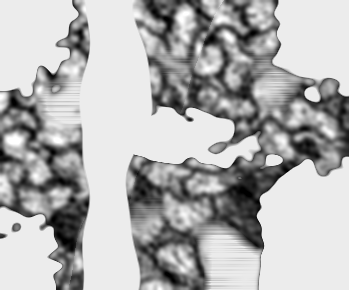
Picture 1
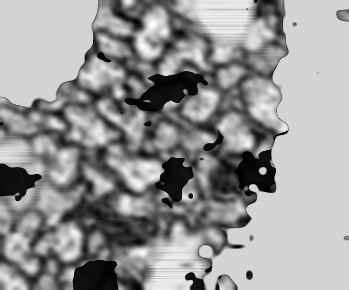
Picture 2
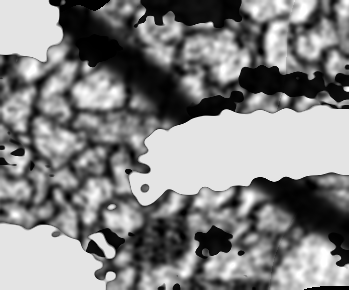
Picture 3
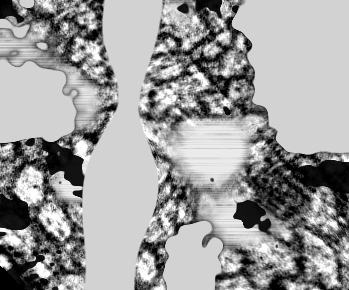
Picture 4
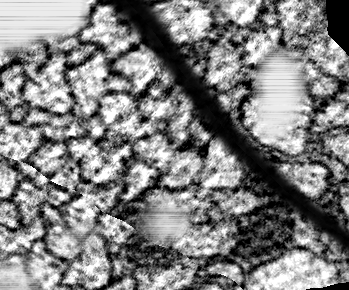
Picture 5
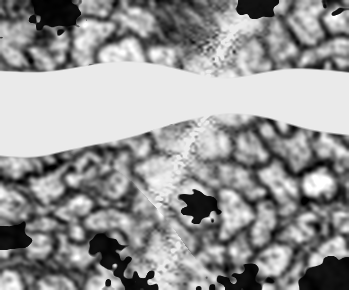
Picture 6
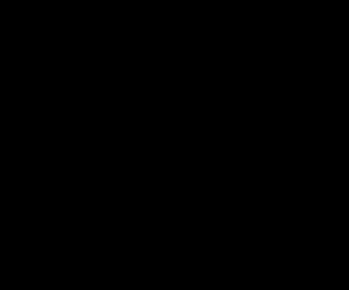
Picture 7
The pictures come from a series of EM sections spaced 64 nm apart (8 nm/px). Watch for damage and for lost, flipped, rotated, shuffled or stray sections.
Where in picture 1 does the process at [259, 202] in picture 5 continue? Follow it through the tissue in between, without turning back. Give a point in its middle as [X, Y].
[198, 185]

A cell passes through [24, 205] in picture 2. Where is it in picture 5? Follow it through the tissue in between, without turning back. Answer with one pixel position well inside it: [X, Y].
[81, 215]

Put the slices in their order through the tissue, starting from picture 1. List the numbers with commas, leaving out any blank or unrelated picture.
1, 6, 2, 5, 4, 3

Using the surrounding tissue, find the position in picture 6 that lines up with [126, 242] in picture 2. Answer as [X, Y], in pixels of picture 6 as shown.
[190, 4]

